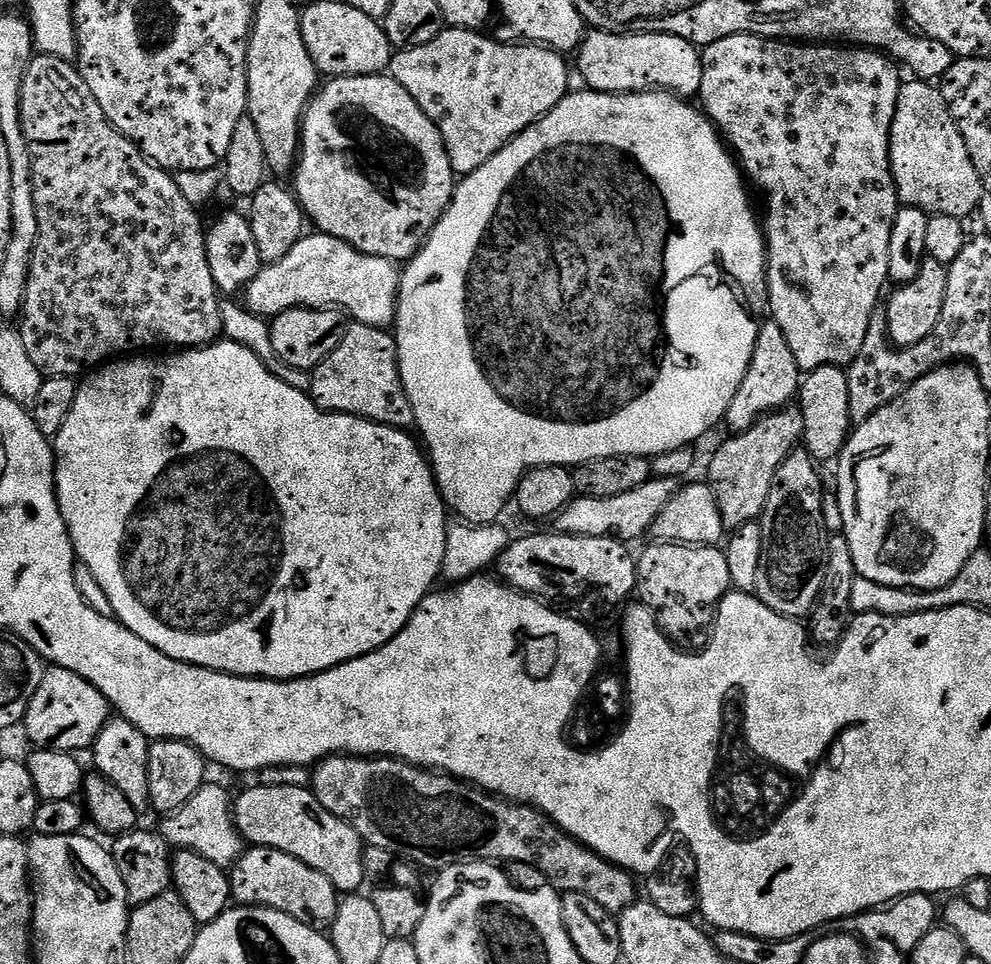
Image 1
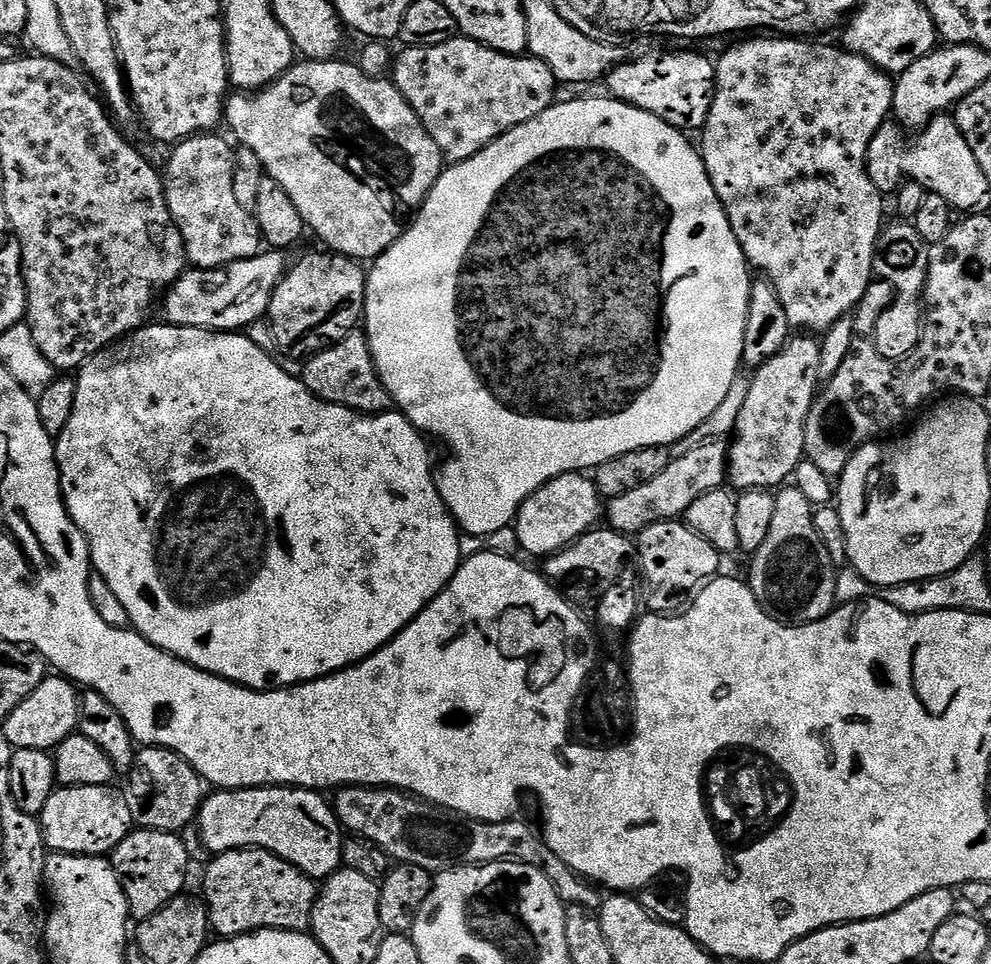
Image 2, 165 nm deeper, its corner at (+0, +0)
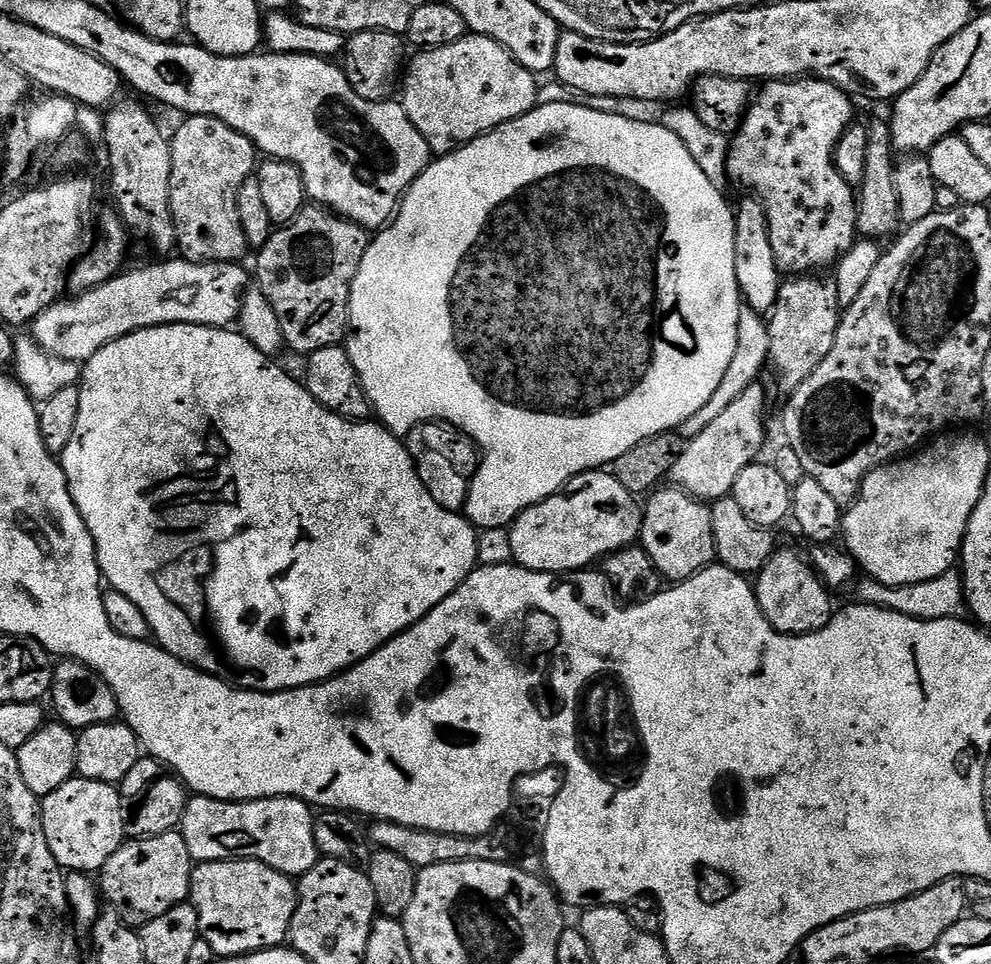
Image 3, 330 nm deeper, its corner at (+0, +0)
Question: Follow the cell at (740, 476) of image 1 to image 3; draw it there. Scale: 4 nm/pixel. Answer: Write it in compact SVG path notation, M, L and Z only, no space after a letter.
M816 274L785 279L778 290L778 302L772 307L767 321L770 338L767 363L776 371L788 394L795 392L798 385L818 370L818 362L830 354L830 346L834 346L838 334L842 309L836 282L832 278L820 279L824 278Z

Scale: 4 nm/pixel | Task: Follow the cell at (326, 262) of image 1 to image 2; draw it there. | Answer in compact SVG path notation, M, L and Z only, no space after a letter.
M264 250L260 255L227 264L225 268L192 268L186 270L178 282L168 289L163 297L163 319L175 324L177 328L211 328L214 332L235 332L247 328L265 319L268 307L272 301L272 291L278 287L286 271L285 253L280 250Z

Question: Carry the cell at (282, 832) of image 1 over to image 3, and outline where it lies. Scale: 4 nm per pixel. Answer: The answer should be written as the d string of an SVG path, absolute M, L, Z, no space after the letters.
M193 795L184 807L178 831L193 861L261 860L282 874L299 878L321 859L314 838L315 825L313 809L297 796L231 801Z

